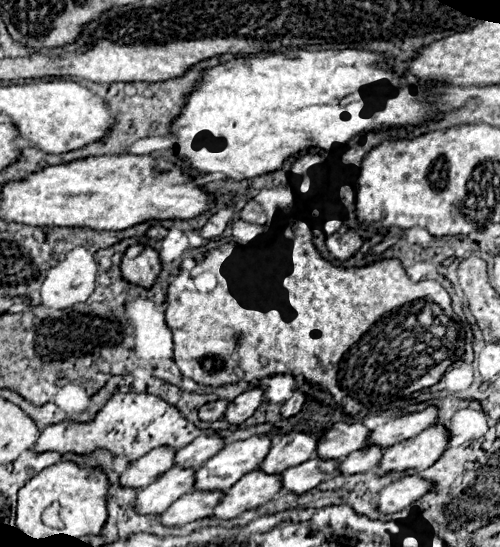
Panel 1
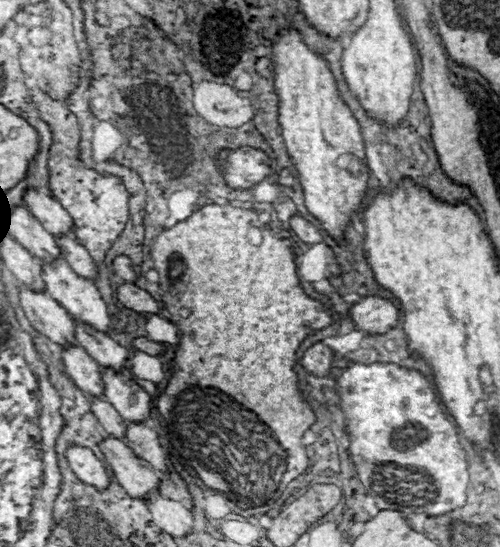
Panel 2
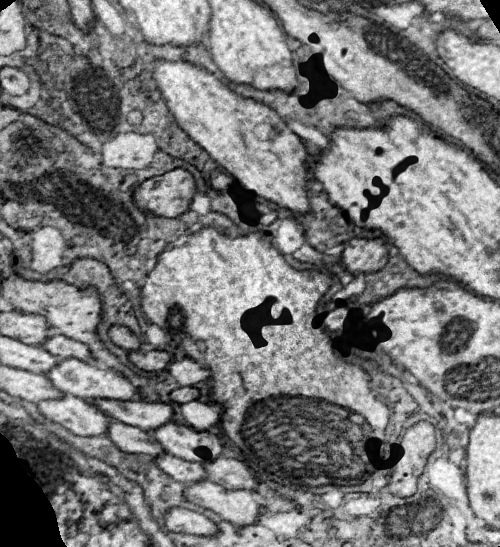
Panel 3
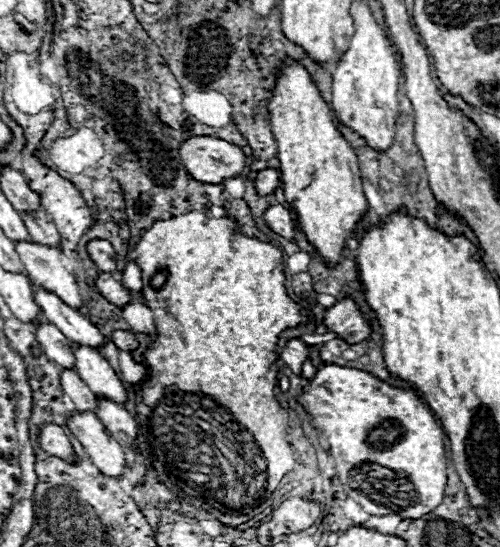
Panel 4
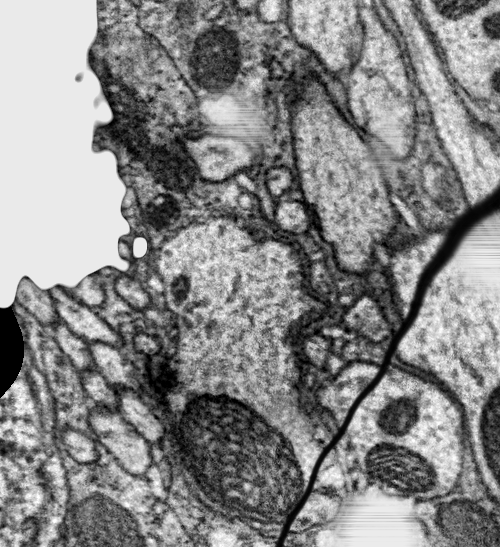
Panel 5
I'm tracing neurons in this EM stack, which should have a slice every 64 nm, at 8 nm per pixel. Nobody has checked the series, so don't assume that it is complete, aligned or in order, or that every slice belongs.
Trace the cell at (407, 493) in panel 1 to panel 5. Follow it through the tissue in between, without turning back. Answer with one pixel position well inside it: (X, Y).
(81, 448)

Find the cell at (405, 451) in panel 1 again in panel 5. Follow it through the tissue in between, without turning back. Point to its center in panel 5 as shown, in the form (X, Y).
(134, 454)

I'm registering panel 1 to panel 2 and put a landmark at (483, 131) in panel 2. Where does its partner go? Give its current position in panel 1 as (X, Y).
(157, 36)

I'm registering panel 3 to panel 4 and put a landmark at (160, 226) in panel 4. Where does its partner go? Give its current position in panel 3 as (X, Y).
(148, 281)

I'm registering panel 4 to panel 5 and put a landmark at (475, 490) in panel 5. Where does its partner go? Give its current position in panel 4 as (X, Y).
(451, 511)

